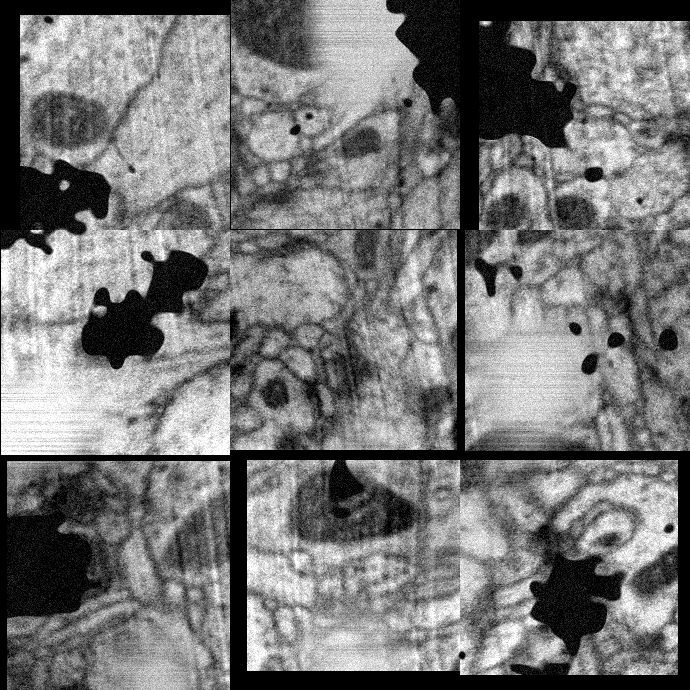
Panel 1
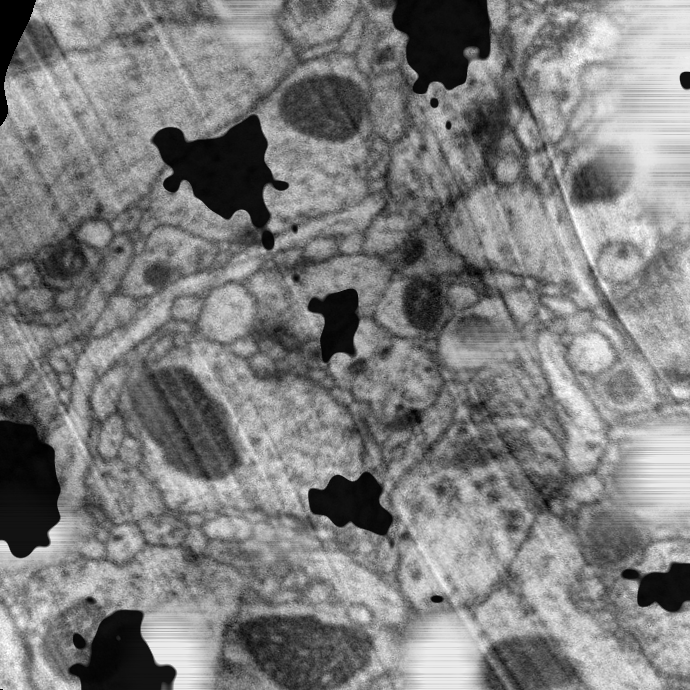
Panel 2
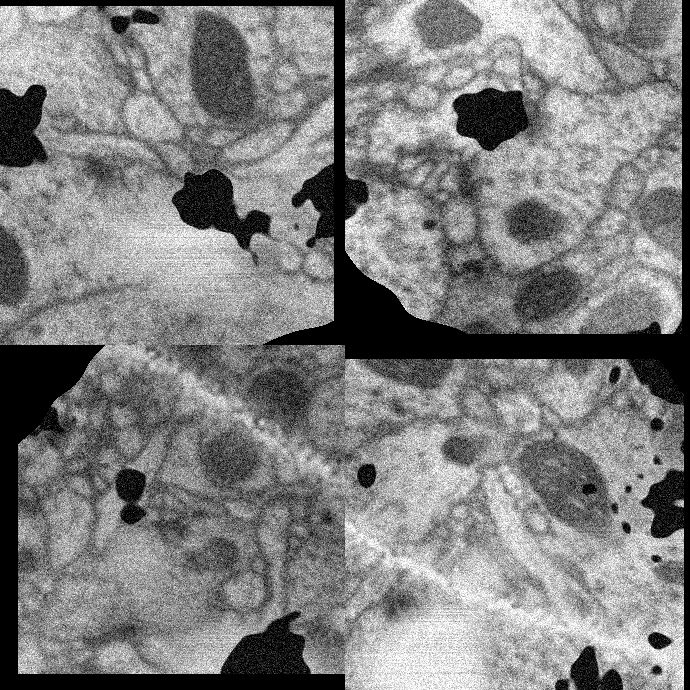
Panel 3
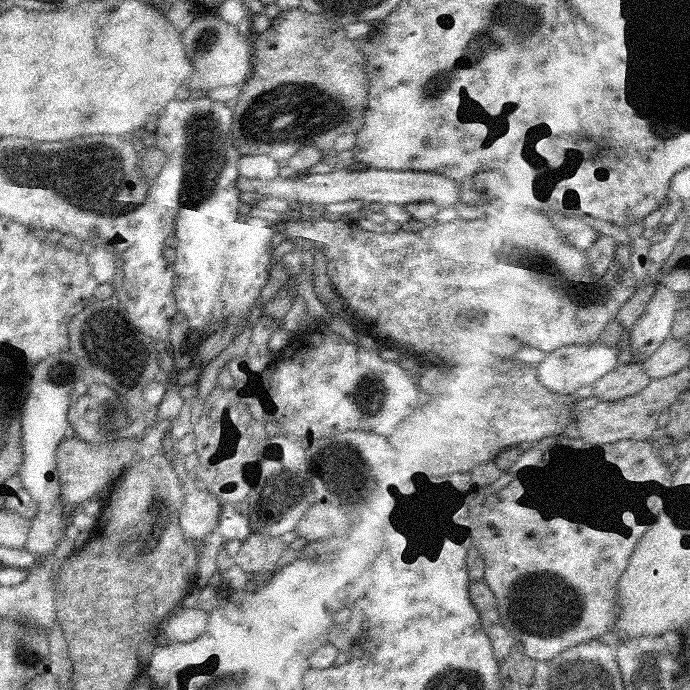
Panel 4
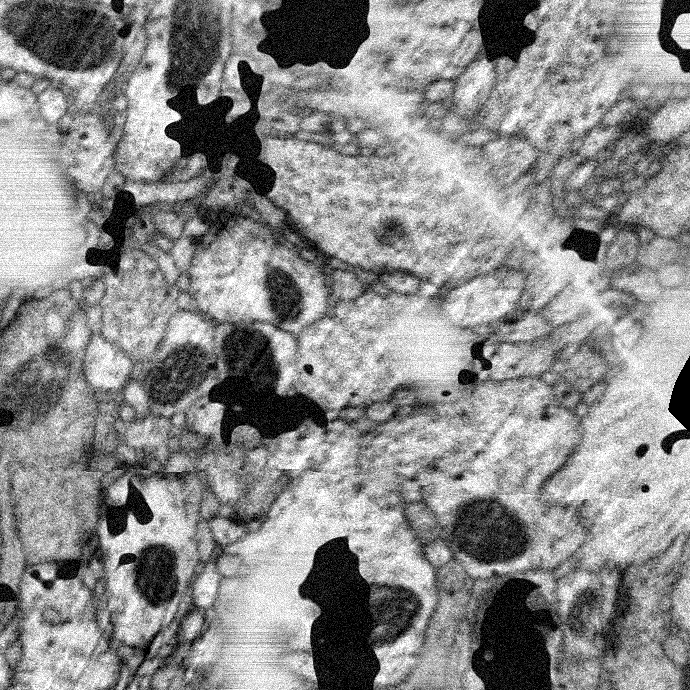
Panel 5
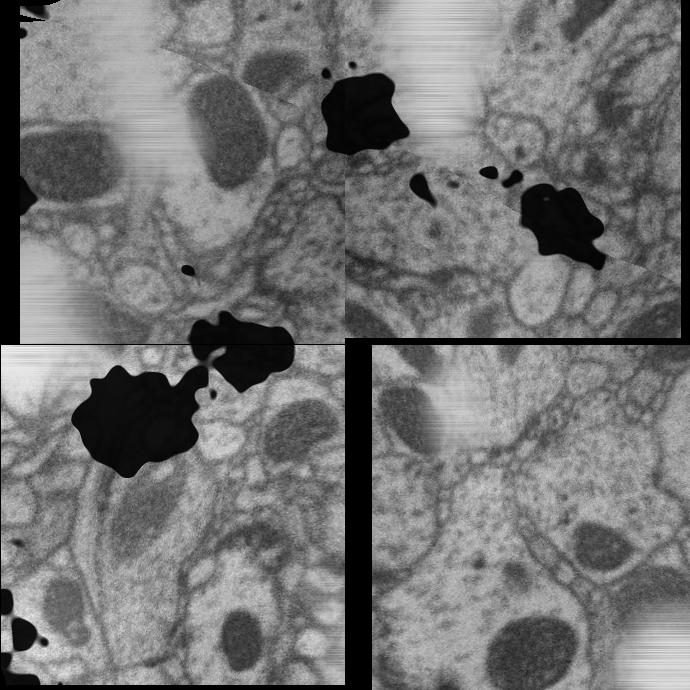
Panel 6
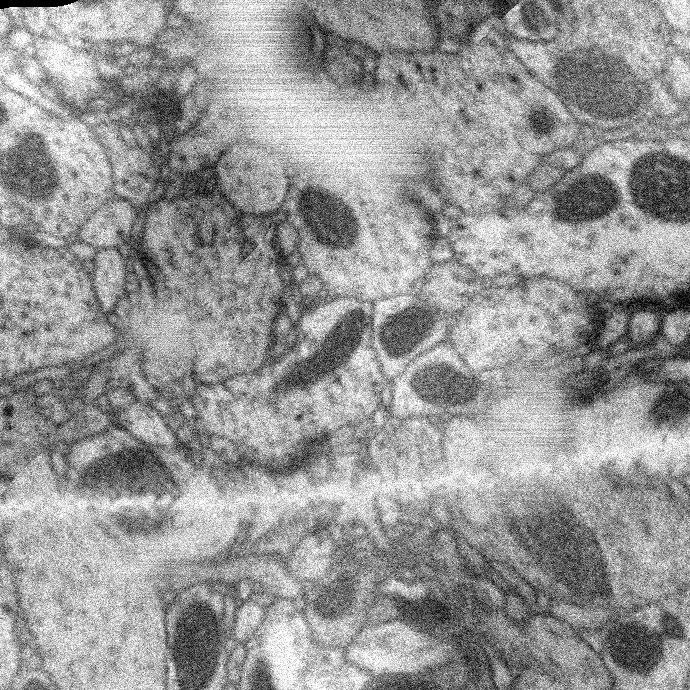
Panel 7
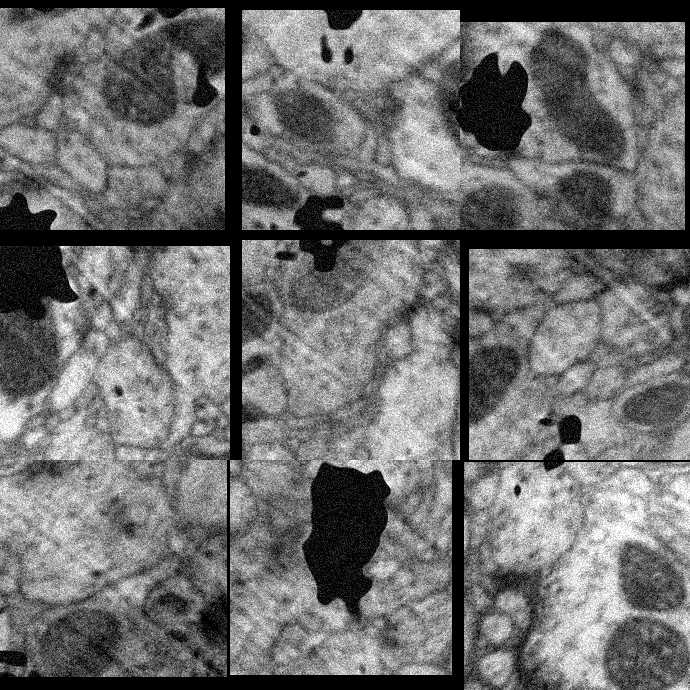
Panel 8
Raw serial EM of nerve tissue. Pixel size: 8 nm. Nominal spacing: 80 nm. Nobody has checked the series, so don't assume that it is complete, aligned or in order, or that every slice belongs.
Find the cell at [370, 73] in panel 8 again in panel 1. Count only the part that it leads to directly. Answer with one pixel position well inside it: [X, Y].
[78, 247]

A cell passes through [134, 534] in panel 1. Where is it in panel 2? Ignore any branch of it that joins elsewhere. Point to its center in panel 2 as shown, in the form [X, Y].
[586, 432]

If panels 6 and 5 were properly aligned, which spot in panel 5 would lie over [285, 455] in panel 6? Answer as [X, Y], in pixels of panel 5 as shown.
[164, 398]

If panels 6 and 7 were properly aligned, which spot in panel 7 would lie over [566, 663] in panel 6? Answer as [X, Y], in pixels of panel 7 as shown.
[675, 161]

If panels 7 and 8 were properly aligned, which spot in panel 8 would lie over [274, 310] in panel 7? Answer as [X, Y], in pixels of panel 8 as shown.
[639, 53]

